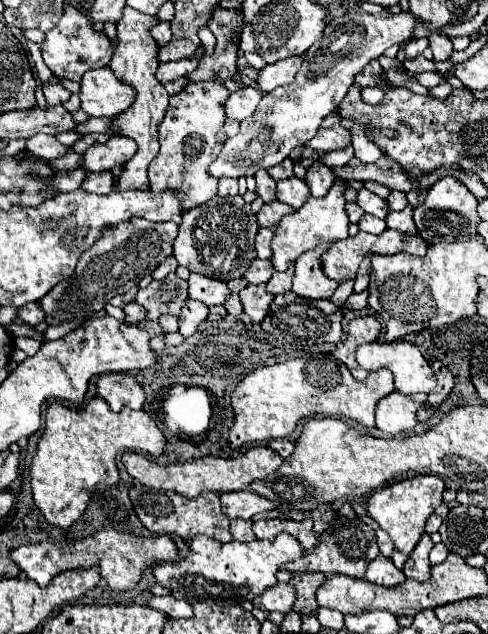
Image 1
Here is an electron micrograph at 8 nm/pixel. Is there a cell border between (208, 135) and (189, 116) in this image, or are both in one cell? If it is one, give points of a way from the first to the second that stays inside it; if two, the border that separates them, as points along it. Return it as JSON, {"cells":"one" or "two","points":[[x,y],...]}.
{"cells":"one","points":[[199,126]]}

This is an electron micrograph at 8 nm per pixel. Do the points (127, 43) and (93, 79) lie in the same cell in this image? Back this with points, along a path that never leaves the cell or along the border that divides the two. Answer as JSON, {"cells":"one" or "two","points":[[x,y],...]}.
{"cells":"two","points":[[109,66],[116,75],[116,78],[120,82],[131,86],[136,93],[134,103],[127,110],[121,111],[113,119]]}

